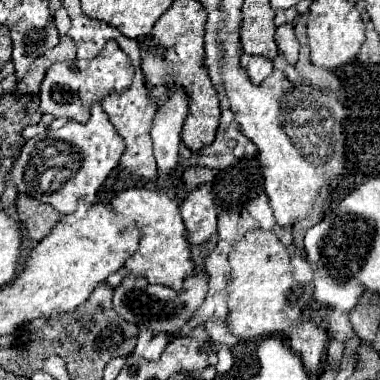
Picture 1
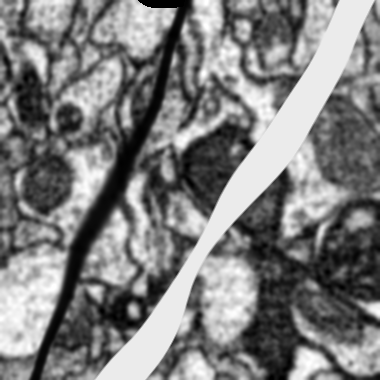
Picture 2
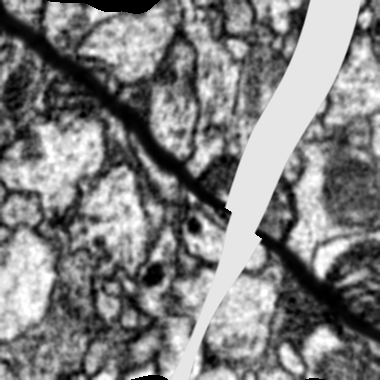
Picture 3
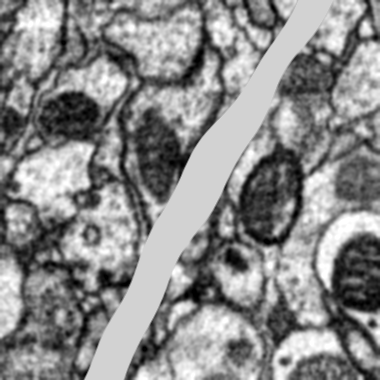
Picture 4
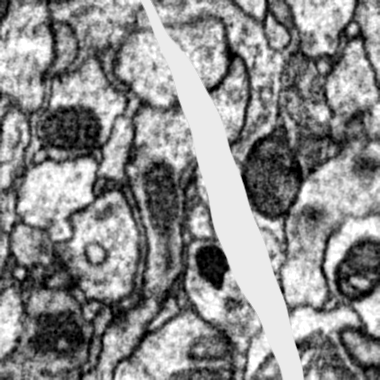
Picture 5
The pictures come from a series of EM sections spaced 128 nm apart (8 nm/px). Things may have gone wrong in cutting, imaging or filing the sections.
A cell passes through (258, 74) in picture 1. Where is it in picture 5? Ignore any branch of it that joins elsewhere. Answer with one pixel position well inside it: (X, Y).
(279, 36)

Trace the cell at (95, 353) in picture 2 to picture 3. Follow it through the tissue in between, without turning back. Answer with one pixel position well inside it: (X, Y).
(110, 308)

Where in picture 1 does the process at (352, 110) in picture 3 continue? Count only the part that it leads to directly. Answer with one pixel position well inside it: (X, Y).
(336, 30)

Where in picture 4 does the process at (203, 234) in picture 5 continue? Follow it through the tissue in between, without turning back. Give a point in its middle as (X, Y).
(226, 219)

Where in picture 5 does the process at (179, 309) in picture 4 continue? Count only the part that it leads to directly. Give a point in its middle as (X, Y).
(170, 310)

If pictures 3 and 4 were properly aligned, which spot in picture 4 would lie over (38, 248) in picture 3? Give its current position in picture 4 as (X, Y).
(28, 255)

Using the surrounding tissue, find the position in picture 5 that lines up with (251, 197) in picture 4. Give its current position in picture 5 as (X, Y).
(248, 179)

